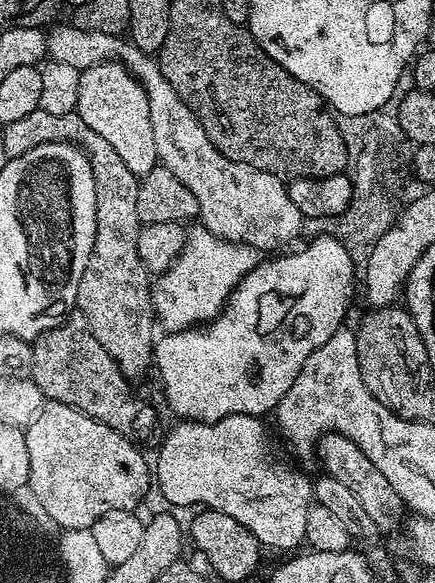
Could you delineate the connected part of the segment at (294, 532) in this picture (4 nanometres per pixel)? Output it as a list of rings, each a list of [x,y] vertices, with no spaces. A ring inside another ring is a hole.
[[[230,415],[213,423],[178,421],[159,450],[153,476],[164,501],[227,514],[245,526],[262,547],[293,548],[289,550],[292,551],[305,542],[306,519],[314,497],[313,482],[275,444],[263,423],[260,417],[251,415]]]

